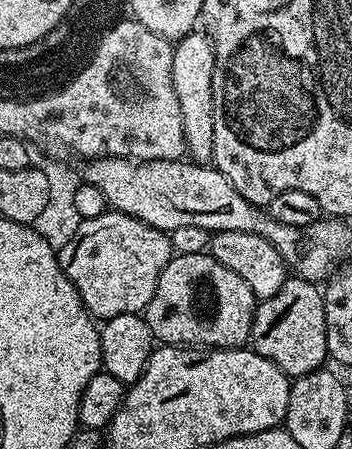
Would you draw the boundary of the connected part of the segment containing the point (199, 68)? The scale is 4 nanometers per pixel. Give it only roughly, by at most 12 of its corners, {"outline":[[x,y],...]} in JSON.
{"outline":[[207,32],[175,42],[172,86],[186,153],[212,160],[212,76]]}

